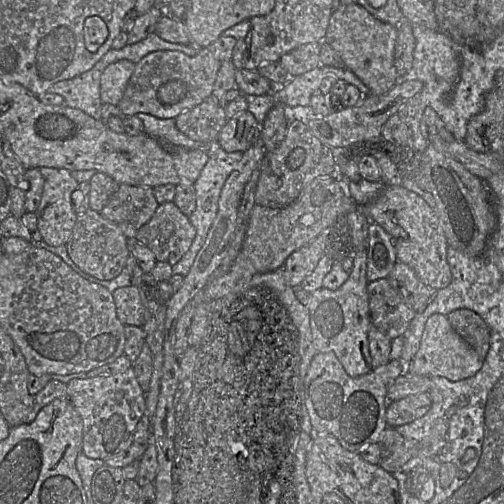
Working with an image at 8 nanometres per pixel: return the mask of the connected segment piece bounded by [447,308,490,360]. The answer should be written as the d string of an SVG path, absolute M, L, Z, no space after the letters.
M464 308L450 312L447 319L456 333L484 360L490 347L490 331L486 322L474 311Z

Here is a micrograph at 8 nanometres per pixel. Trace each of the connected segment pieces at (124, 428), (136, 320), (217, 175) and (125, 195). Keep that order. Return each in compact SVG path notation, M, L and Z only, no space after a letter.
M134 371L73 379L66 383L67 399L78 411L83 422L82 452L93 459L108 459L127 449L134 442L134 432L146 413L145 392Z
M136 286L117 288L112 292L117 317L121 323L142 327L146 322L146 308Z
M215 145L214 148L210 149L209 159L202 169L198 179L193 184L195 190L196 207L188 218L191 225L195 228L196 234L189 250L184 254L178 263L171 266L174 274L184 277L189 272L194 259L204 244L208 231L216 217L218 211L218 201L225 181L235 169L242 156L243 152L226 152L219 145Z
M119 184L99 213L116 223L124 235L133 240L138 230L151 219L158 205L152 188Z

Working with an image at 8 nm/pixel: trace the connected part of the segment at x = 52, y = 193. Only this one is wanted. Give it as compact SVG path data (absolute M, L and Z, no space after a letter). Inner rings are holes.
M38 169L44 178L42 199L35 211L42 241L54 247L66 245L77 219L71 195L79 183L67 169Z

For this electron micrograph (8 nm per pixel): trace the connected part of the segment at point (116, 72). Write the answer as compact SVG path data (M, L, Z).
M122 60L105 68L100 78L100 99L103 104L119 103L134 67L134 63Z

